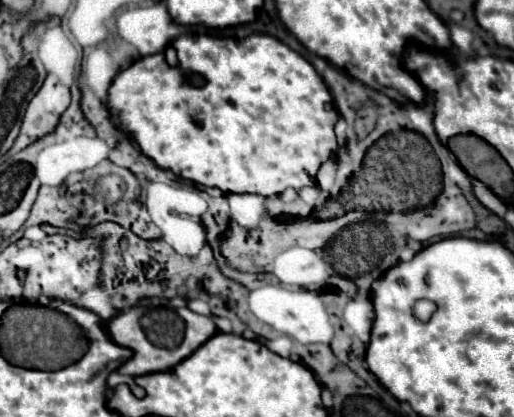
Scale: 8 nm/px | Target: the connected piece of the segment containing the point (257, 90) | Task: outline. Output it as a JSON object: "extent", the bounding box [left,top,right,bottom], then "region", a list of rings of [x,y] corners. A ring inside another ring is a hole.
{"extent":[109,33,339,195],"region":[[[187,33],[181,35],[179,39],[175,39],[173,43],[177,55],[179,55],[179,67],[169,67],[165,61],[163,53],[157,55],[149,55],[149,57],[141,57],[139,61],[135,61],[131,67],[123,69],[111,89],[109,89],[109,107],[111,113],[117,115],[121,119],[121,129],[129,131],[133,135],[133,139],[139,143],[141,151],[151,157],[161,169],[171,169],[177,177],[183,179],[191,179],[197,185],[203,187],[217,187],[223,193],[259,193],[259,195],[279,195],[283,193],[287,187],[293,187],[295,191],[301,191],[301,187],[305,185],[317,185],[317,171],[319,167],[337,155],[337,137],[335,137],[335,123],[339,119],[335,101],[331,97],[329,87],[325,85],[325,81],[321,79],[321,75],[315,71],[315,67],[301,57],[297,51],[289,49],[285,43],[281,43],[279,39],[271,37],[271,35],[249,35],[245,39],[231,39],[231,37],[211,37],[211,35],[197,35],[197,33]],[[189,73],[199,73],[207,79],[205,87],[187,87],[185,75]]]}

